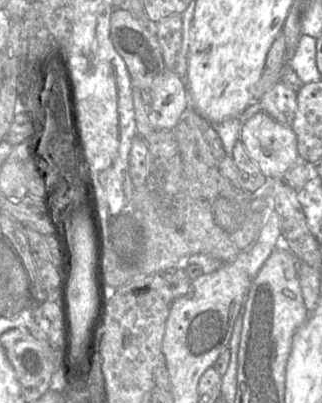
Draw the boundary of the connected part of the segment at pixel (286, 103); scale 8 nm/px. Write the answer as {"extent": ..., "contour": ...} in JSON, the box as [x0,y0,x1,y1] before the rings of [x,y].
{"extent":[259,82,297,126],"contour":[[[277,82],[259,100],[263,110],[277,122],[291,126],[297,108],[297,93]]]}

